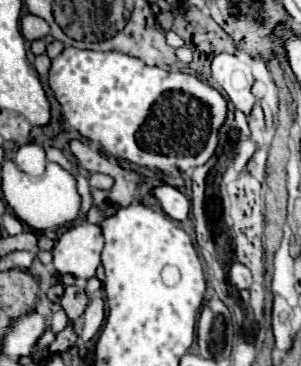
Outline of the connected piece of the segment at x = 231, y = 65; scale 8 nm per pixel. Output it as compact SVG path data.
M222 52L212 60L212 78L234 102L234 106L246 116L250 116L256 104L256 98L250 92L254 82L250 64L242 56Z

